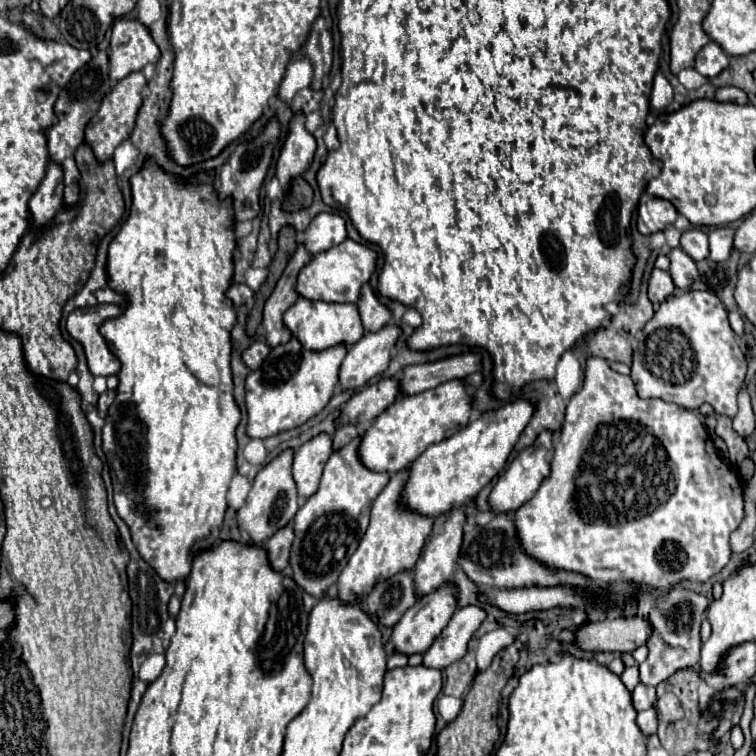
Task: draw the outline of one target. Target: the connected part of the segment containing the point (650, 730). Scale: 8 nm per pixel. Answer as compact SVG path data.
M648 708L648 710L642 710L642 712L638 712L638 726L640 726L640 730L642 730L642 734L644 736L650 736L650 734L654 734L656 732L656 728L658 728L658 720L656 720L656 710L654 708Z

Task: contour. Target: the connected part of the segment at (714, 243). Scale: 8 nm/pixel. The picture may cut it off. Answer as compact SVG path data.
M714 228L710 234L710 260L714 262L724 262L730 256L730 250L734 246L734 230L732 228Z

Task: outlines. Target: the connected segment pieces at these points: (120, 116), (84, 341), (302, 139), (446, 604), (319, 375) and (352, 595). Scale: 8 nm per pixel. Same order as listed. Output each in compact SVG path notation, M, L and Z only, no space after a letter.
M140 70L128 74L126 78L122 78L112 88L110 94L106 94L98 114L88 122L88 126L86 126L86 142L92 146L92 150L94 150L98 160L108 160L114 154L116 146L122 144L132 134L134 122L136 122L136 114L138 114L138 110L142 106L140 92L142 92L144 86L146 86L146 78L144 78L144 74Z
M96 304L78 308L68 316L66 330L84 346L88 368L94 376L112 376L120 370L120 360L110 352L106 340L100 334L100 324L120 314L122 308L118 304Z
M296 112L290 120L288 136L282 144L276 170L276 178L280 180L284 190L290 188L292 178L308 170L314 152L316 152L316 138L312 136L312 132L306 130L306 116L302 112Z
M446 584L444 588L418 598L418 602L404 612L404 616L392 630L392 636L390 636L392 652L404 654L404 656L412 656L416 652L426 652L430 648L432 640L436 640L436 636L442 632L442 628L448 624L448 620L456 612L456 596L458 594L456 594L454 586Z
M296 338L280 348L274 348L264 364L246 378L246 434L250 438L268 438L278 432L298 428L316 416L332 398L344 356L346 348L342 344L322 352L310 352L302 350L302 344Z
M404 470L392 476L388 486L372 504L370 526L336 582L338 598L342 602L354 602L356 598L370 594L374 584L384 582L398 572L410 572L420 556L420 550L432 530L432 520L426 516L416 516L414 512L404 512L404 508L396 508L396 488L400 488L400 480L404 480Z

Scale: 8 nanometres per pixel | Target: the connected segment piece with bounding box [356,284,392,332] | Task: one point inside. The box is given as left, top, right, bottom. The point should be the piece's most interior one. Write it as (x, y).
(374, 316)

